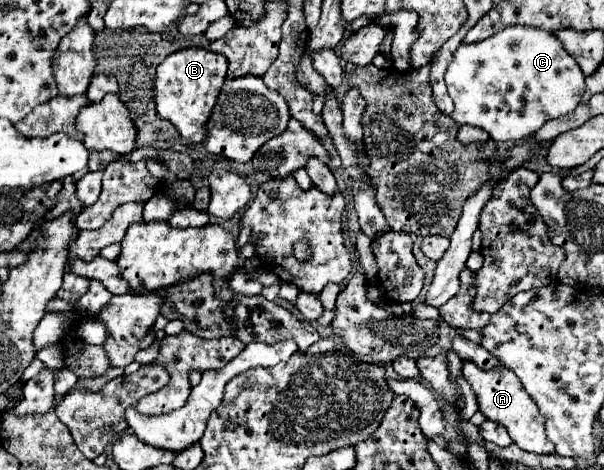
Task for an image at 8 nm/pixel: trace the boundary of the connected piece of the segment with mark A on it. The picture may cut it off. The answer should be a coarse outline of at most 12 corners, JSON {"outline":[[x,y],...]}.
{"outline":[[462,361],[480,411],[518,447],[554,453],[544,417],[512,371]]}

